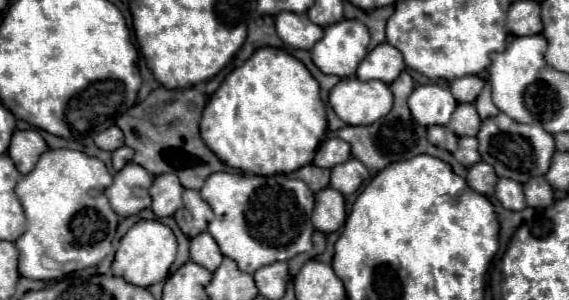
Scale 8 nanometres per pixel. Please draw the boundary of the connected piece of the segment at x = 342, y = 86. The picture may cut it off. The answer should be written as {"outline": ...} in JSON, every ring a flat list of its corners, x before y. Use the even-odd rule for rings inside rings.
{"outline":[[346,77,330,91,328,101,346,125,370,125,388,115,392,93,382,81]]}

